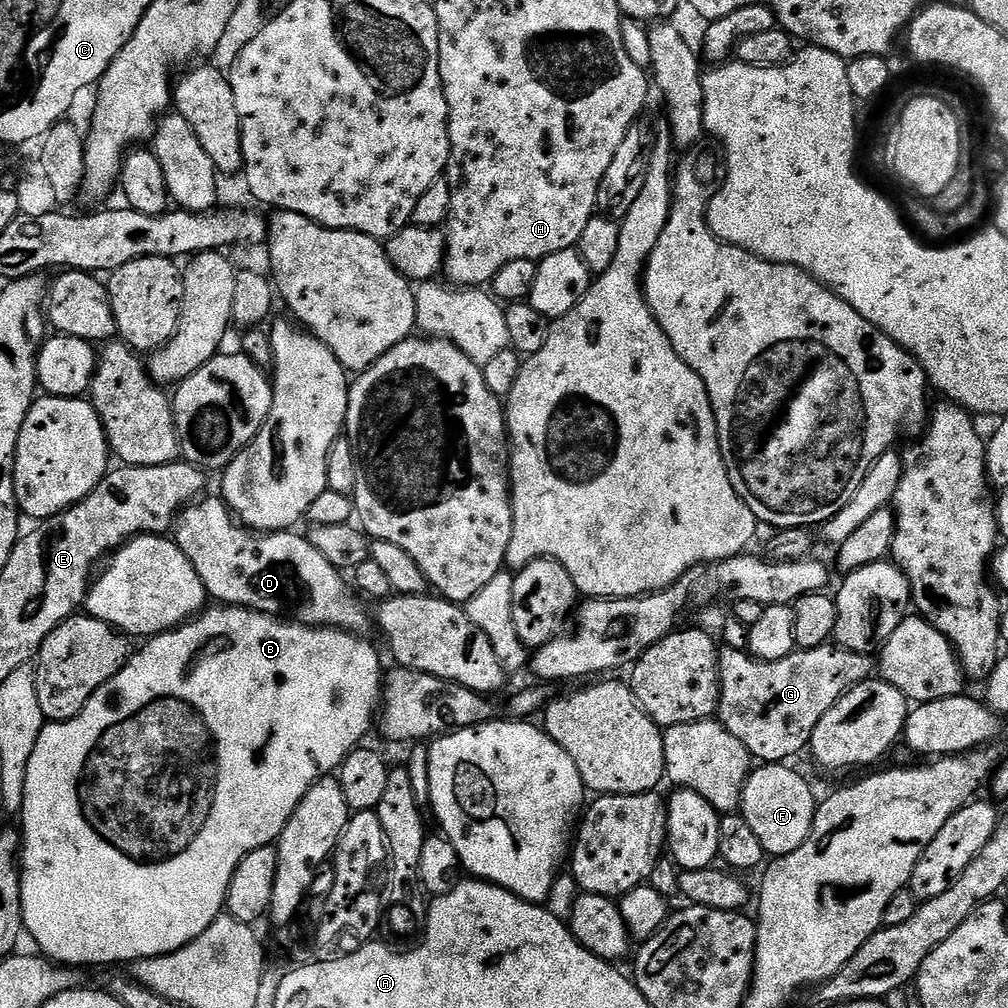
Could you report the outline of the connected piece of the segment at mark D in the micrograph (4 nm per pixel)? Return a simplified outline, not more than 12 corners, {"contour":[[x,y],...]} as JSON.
{"contour":[[219,495],[174,539],[213,601],[364,634],[370,612],[296,530]]}

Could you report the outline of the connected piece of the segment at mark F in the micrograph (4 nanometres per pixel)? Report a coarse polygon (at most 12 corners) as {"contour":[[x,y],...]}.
{"contour":[[784,762],[753,767],[739,806],[772,858],[807,842],[818,796]]}

